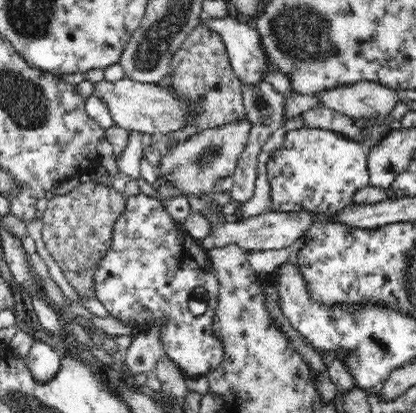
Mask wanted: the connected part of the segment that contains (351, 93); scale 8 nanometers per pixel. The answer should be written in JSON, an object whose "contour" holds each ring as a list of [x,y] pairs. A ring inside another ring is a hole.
{"contour":[[[373,81],[337,86],[333,90],[323,90],[314,96],[319,97],[321,106],[352,119],[375,119],[379,116],[382,121],[400,101],[396,90]]]}

